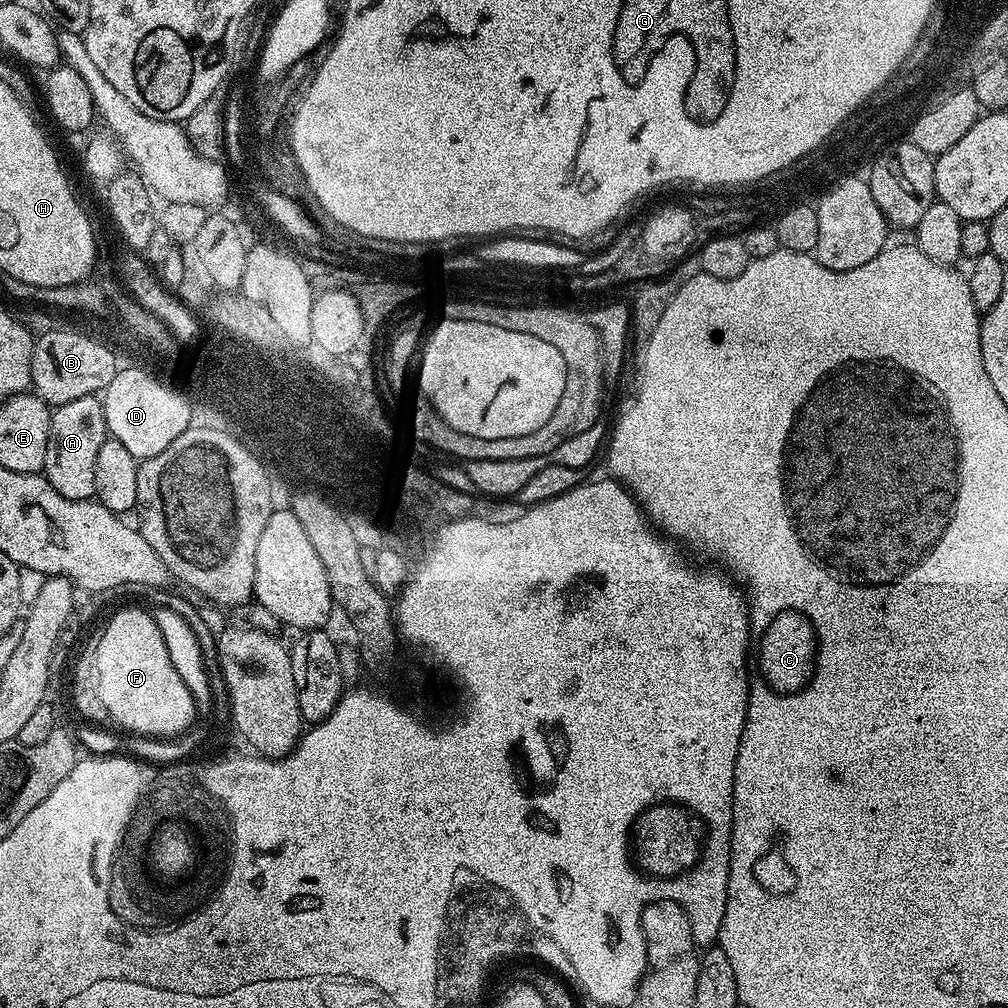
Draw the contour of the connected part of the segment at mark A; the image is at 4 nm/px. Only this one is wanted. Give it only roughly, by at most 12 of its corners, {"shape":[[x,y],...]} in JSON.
{"shape":[[104,405],[53,411],[42,474],[62,498],[95,497]]}

